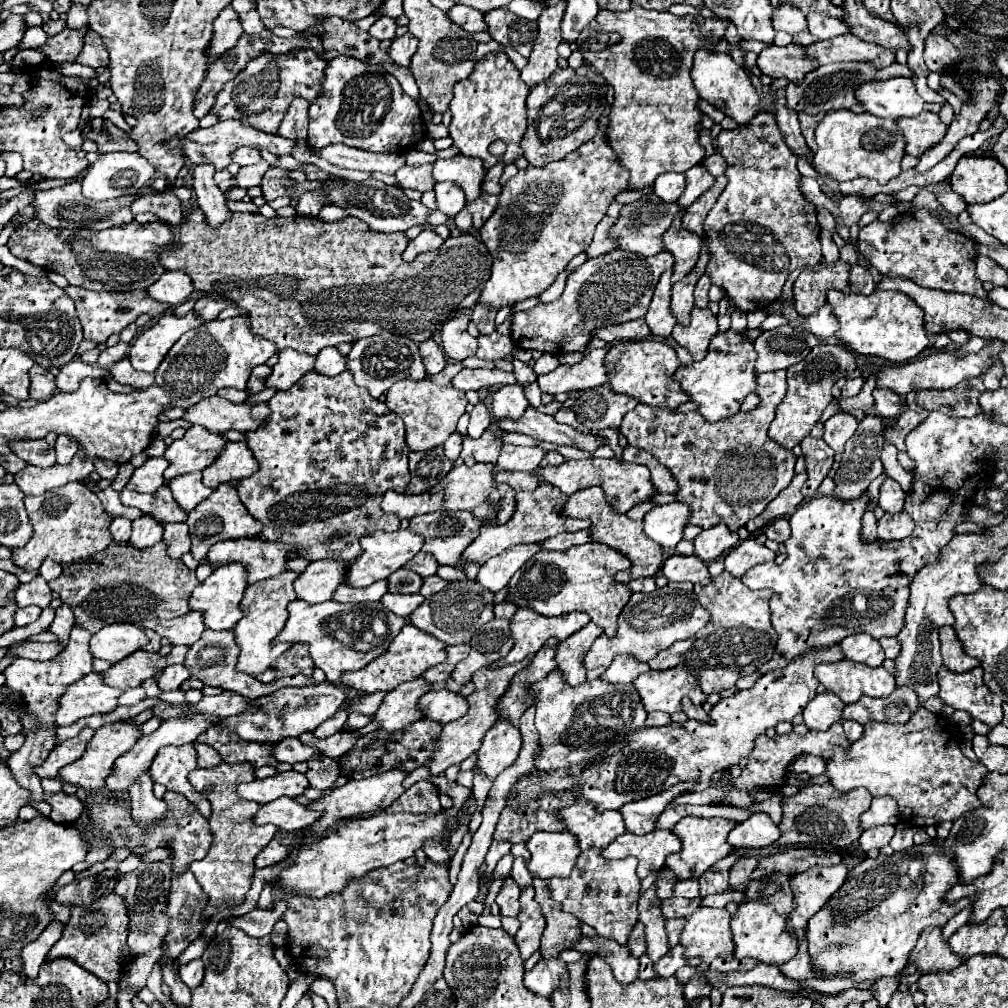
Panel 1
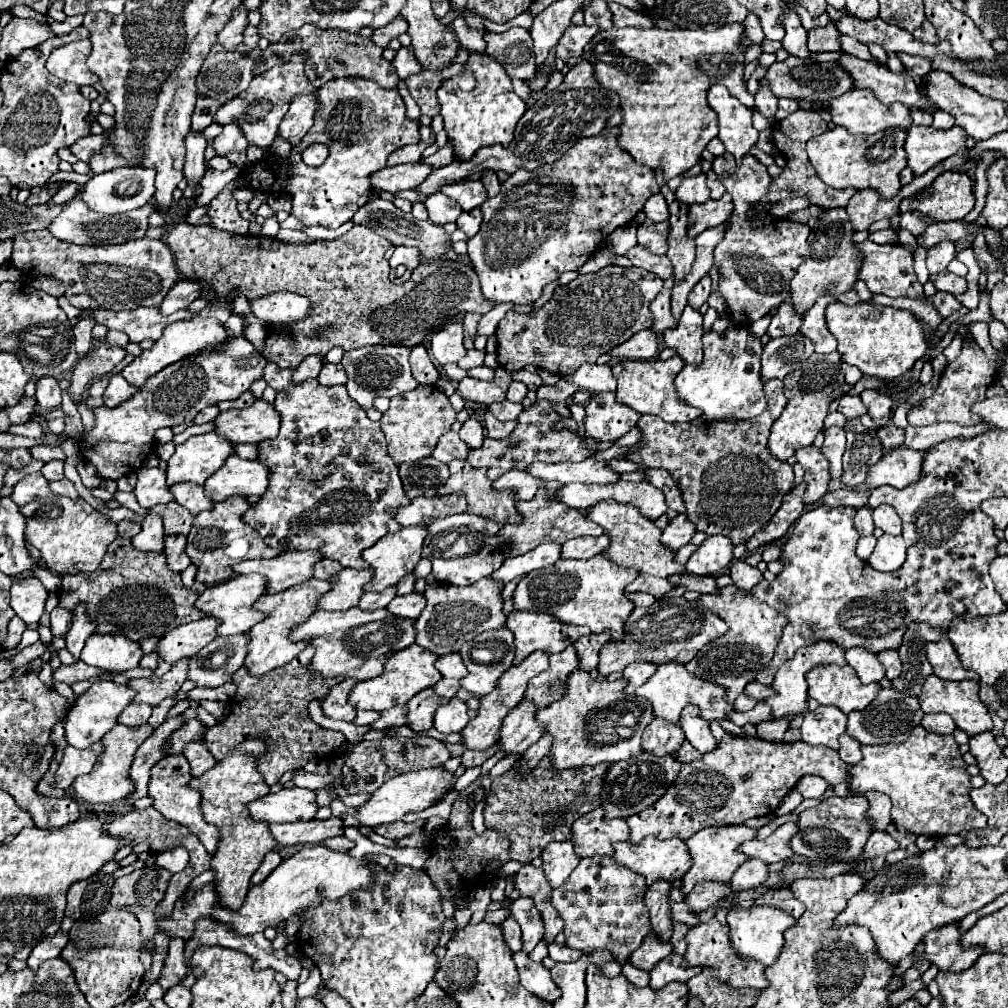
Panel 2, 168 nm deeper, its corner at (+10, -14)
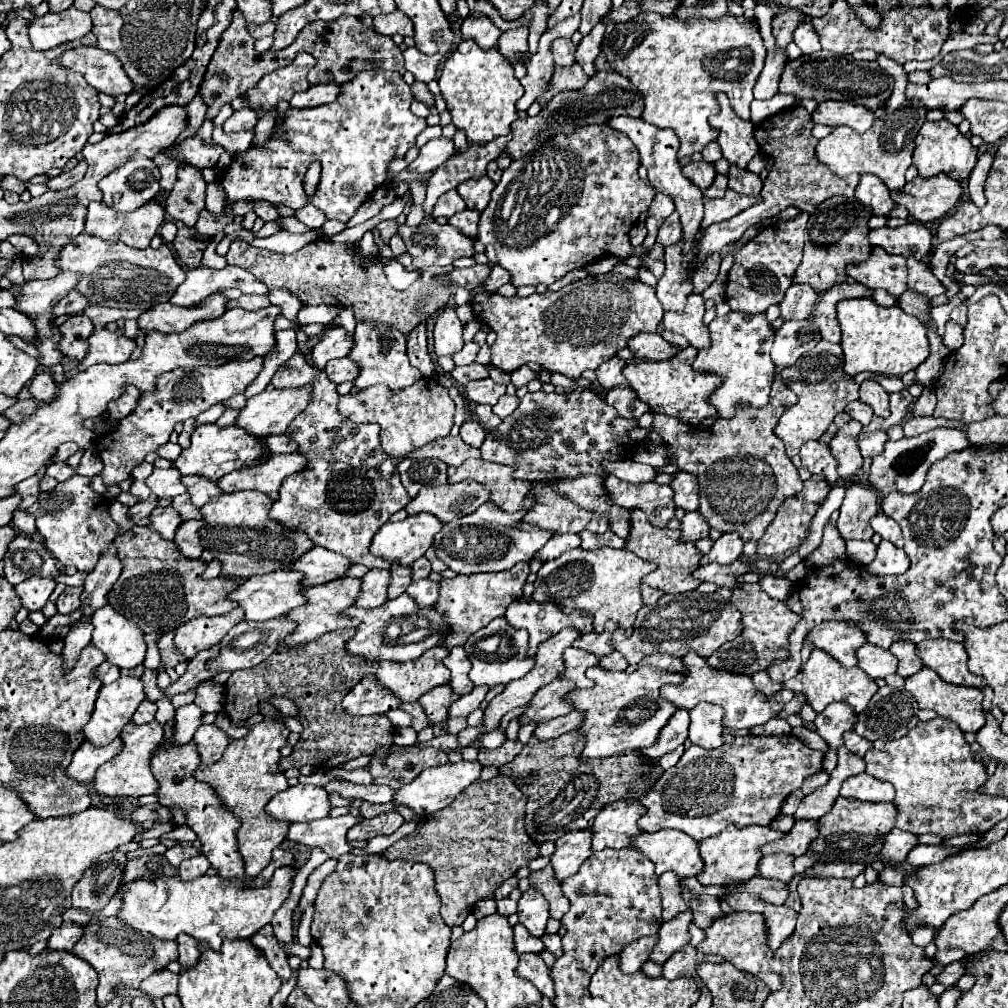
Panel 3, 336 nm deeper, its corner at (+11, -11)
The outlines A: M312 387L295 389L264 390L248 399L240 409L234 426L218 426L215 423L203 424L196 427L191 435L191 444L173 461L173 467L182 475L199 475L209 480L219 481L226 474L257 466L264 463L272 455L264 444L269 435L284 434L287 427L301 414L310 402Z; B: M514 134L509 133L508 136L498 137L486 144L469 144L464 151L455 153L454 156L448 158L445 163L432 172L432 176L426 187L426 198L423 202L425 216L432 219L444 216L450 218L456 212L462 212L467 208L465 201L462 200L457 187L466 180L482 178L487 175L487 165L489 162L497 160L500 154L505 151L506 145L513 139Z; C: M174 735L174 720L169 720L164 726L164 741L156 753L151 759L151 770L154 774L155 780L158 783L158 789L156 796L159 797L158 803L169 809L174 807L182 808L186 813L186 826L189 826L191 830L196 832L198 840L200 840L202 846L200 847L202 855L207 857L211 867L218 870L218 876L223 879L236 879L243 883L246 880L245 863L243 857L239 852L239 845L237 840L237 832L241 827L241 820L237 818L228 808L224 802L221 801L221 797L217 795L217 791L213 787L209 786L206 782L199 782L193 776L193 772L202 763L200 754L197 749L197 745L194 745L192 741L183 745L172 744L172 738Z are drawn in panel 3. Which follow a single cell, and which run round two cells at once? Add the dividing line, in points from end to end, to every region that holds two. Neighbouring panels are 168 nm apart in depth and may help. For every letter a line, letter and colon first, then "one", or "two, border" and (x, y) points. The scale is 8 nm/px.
A: two, border (236, 426), (243, 427), (255, 435), (262, 435), (266, 438)
B: two, border (455, 189), (445, 191), (436, 200), (432, 208), (432, 216)
C: one

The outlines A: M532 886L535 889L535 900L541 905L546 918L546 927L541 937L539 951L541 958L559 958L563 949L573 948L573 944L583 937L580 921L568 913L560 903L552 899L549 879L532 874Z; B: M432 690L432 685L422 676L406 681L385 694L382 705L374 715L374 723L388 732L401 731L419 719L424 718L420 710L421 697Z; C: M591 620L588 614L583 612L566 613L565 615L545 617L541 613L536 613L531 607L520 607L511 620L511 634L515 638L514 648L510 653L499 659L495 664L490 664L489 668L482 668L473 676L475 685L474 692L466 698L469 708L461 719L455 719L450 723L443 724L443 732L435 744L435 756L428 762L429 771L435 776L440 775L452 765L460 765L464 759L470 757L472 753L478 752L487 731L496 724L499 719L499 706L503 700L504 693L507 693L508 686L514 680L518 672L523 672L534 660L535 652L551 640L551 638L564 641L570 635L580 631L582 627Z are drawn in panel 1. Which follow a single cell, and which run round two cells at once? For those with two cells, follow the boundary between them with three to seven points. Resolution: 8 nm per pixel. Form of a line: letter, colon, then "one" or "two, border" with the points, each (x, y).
A: one
B: one
C: two, border (534, 652), (529, 653), (522, 660), (489, 667)

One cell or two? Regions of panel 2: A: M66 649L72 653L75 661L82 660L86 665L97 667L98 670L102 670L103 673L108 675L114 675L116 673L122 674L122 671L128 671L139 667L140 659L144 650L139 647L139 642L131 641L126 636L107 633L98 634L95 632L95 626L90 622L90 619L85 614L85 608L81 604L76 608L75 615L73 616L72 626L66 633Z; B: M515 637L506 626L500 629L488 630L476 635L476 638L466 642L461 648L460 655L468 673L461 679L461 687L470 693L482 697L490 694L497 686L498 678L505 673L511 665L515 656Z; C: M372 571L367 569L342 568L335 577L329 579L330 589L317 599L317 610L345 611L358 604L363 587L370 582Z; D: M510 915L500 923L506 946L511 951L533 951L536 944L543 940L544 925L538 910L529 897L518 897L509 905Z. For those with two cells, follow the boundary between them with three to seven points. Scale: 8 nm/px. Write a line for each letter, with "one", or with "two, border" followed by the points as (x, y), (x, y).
A: two, border (94, 631), (81, 648), (80, 659)
B: one
C: one
D: two, border (511, 914), (520, 928), (521, 950)

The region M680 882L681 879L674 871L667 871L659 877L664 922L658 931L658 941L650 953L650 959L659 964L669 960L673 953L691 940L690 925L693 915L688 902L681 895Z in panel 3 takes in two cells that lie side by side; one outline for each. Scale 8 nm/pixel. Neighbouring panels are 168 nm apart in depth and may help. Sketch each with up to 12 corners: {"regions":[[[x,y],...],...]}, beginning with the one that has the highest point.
{"regions":[[[674,871],[659,877],[662,919],[689,909]],[[690,909],[664,921],[650,953],[663,964],[691,940]]]}

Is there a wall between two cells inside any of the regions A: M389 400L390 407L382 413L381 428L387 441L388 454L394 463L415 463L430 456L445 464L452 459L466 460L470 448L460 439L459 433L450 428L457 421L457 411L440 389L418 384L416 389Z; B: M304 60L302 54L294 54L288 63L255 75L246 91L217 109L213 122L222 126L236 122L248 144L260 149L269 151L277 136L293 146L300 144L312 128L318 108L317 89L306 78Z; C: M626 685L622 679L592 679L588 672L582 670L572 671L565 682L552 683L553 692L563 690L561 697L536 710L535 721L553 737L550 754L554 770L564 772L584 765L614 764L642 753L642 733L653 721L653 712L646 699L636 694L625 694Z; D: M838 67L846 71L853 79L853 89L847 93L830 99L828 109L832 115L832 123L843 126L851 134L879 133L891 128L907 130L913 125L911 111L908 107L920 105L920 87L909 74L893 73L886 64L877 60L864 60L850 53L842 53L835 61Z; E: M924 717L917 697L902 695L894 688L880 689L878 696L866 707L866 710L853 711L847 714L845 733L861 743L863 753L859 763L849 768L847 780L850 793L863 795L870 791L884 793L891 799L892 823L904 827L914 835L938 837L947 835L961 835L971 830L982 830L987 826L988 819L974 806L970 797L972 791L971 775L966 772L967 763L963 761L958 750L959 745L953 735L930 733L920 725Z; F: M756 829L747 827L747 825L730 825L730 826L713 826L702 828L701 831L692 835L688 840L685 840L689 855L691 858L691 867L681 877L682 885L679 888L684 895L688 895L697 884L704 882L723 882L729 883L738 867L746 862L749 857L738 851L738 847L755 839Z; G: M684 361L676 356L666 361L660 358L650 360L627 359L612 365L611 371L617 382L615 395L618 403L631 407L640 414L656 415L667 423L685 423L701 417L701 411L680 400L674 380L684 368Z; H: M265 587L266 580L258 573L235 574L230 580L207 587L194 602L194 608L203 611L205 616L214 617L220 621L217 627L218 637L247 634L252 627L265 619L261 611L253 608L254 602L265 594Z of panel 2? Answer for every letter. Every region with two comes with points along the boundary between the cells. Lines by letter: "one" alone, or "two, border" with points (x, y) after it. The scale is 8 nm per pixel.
A: two, border (451, 430), (435, 444), (431, 452), (432, 455)
B: two, border (316, 92), (296, 94), (289, 101), (289, 106), (279, 122), (277, 135)
C: one
D: two, border (854, 88), (868, 87), (882, 102), (891, 103), (897, 101), (907, 107)
E: two, border (919, 725), (912, 730), (906, 740), (901, 742), (861, 744)
F: one
G: one
H: one

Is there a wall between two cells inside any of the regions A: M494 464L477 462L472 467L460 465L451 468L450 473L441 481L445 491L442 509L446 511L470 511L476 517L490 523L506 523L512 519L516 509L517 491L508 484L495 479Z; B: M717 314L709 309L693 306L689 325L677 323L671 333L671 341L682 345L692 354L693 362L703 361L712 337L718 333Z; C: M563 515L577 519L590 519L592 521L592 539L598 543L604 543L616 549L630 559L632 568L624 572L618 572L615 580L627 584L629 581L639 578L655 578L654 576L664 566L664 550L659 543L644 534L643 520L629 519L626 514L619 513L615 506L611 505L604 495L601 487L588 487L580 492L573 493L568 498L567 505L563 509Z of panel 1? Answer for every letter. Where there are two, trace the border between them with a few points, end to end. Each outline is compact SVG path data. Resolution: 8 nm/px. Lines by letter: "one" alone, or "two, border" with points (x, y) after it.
A: one
B: one
C: one

